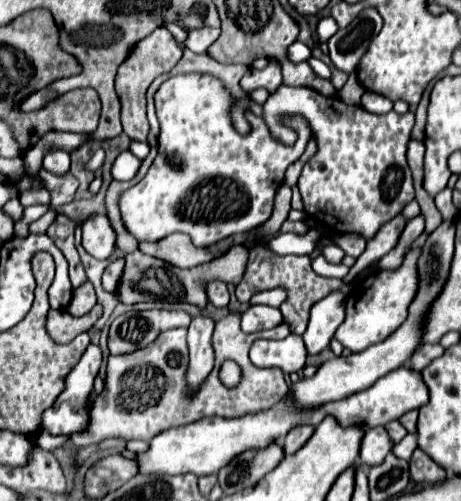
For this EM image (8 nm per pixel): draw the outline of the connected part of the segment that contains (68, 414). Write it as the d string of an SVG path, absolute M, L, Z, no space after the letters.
M90 345L80 363L70 371L70 375L66 377L66 389L62 391L62 395L56 399L54 407L48 409L42 417L44 421L44 431L52 433L52 435L64 435L64 437L72 437L76 435L76 431L84 431L84 427L88 427L88 415L90 415L90 407L92 407L92 401L90 401L90 393L94 389L94 379L98 375L102 367L102 351L98 345Z

